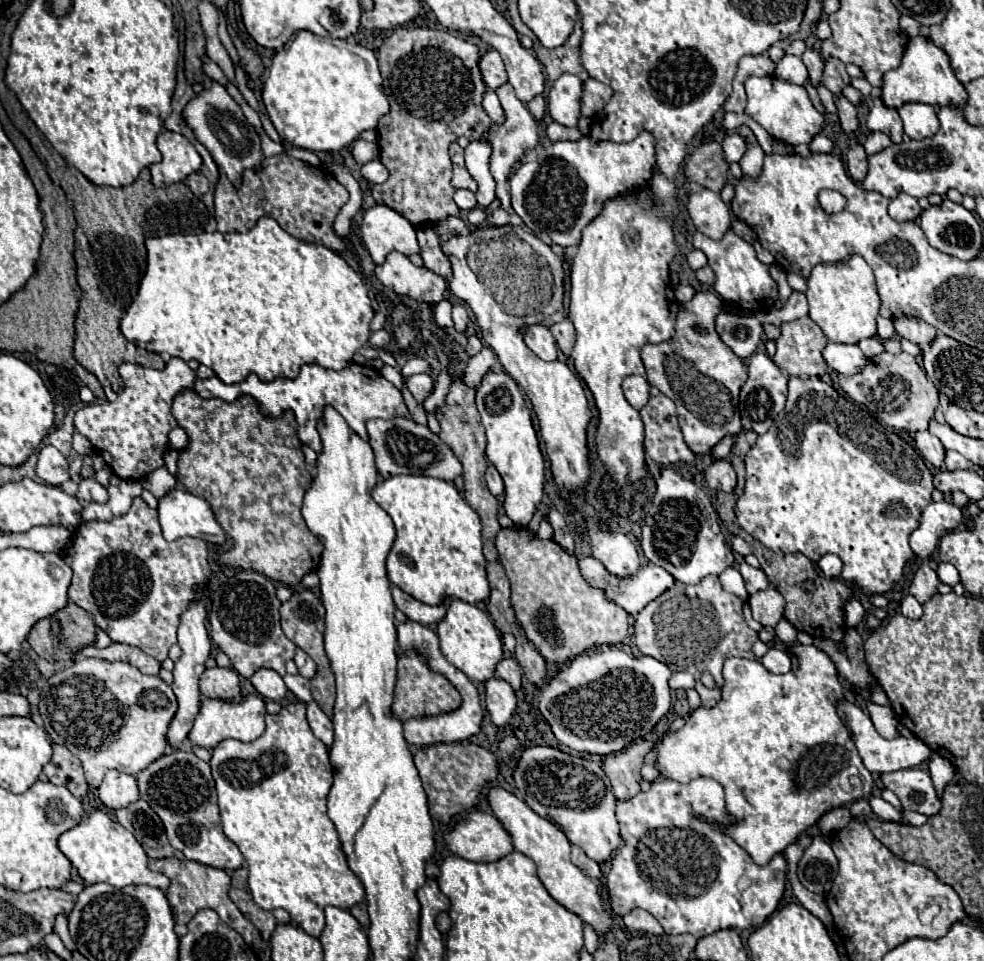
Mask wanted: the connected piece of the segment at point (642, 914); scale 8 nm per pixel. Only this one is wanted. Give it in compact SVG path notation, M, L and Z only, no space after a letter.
M632 908L628 914L622 916L622 920L624 920L624 926L630 932L644 932L644 934L654 934L654 936L664 934L658 920L650 912L646 912L642 908Z

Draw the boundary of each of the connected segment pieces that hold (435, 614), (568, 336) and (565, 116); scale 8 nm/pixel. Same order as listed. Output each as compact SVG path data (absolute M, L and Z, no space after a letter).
M398 586L392 588L392 598L394 598L394 604L398 610L402 610L406 614L408 620L414 620L418 624L436 624L444 618L446 614L446 606L448 606L448 600L440 606L428 606L428 604L422 604L418 600L414 600L412 596L408 596L406 592L402 592Z
M564 318L560 324L554 324L554 326L550 328L550 332L554 334L558 348L560 348L566 356L570 356L570 352L572 352L572 348L574 348L574 326L572 326L572 322L570 322L568 318Z
M562 74L550 88L548 110L554 122L562 126L576 126L580 118L582 80L574 74Z

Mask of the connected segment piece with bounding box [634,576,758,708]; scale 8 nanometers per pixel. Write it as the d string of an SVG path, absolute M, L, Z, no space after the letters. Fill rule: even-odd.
M706 576L700 584L688 586L682 582L676 582L672 588L668 588L664 594L660 594L656 600L646 604L642 612L636 616L634 624L634 644L638 650L646 656L656 658L658 662L664 662L670 670L684 670L690 672L696 678L696 692L702 698L704 708L712 708L718 704L720 694L722 694L722 664L730 656L740 656L740 658L754 658L752 654L752 644L758 640L758 634L748 628L742 616L742 600L730 592L726 592L718 580L718 576ZM704 672L710 672L718 684L716 690L708 690L702 682L700 676Z

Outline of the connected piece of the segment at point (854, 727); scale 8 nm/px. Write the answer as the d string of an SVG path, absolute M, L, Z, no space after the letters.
M840 700L840 702L838 702L838 716L840 716L840 720L848 726L850 734L852 734L852 740L854 740L854 744L856 744L856 748L858 748L858 754L860 754L864 766L866 766L870 772L880 774L880 772L892 772L892 770L902 770L902 768L914 768L914 766L918 766L918 764L922 764L922 762L928 762L930 756L932 756L932 750L930 750L924 742L920 742L918 738L914 738L914 736L910 736L910 738L898 736L898 738L894 738L894 740L882 738L882 736L876 732L876 728L874 728L870 716L864 714L858 706L854 706L854 704L848 702L848 700Z

